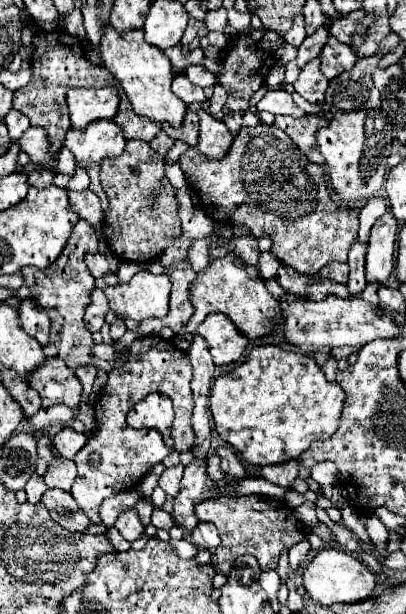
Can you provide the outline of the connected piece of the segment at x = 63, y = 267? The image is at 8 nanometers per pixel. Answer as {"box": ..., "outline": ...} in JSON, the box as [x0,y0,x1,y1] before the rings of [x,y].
{"box":[21,220,99,368],"outline":[[[79,220],[71,232],[71,238],[63,254],[47,270],[35,270],[35,268],[21,270],[25,276],[25,286],[31,290],[31,300],[43,304],[51,318],[51,340],[43,348],[43,354],[61,358],[69,368],[85,366],[89,360],[93,360],[91,348],[95,346],[95,342],[91,338],[91,332],[83,324],[83,314],[85,314],[85,308],[91,304],[95,278],[89,274],[83,262],[83,254],[95,252],[97,244],[99,242],[93,228],[85,220]]]}

